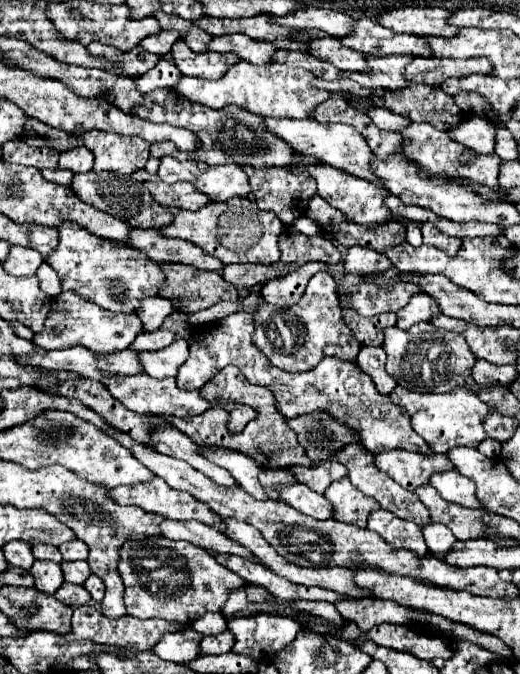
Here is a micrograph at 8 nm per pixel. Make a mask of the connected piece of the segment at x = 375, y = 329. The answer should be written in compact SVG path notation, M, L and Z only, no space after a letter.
M343 307L343 313L345 313L343 319L345 319L347 327L353 331L353 335L357 337L357 341L361 345L383 345L383 329L395 325L395 321L397 321L395 313L383 313L373 319L353 315L353 311L349 311L349 307Z

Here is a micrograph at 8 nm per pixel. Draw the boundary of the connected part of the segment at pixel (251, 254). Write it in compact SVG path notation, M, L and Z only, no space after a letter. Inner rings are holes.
M231 199L225 203L207 203L199 211L173 209L173 223L161 229L163 235L199 243L201 249L211 251L223 263L275 263L279 259L277 237L283 231L283 223L271 211L261 211L257 203L249 199ZM245 217L245 219L237 219Z

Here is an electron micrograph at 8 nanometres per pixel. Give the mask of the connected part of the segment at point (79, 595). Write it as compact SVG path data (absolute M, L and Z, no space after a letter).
M63 583L59 587L59 591L55 593L55 597L69 607L79 607L79 605L91 603L89 591L85 591L83 585L75 585L75 583Z

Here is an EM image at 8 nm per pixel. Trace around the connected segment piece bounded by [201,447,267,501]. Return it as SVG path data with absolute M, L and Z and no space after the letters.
M201 447L201 451L205 451L205 455L209 453L209 461L217 463L219 467L225 467L251 497L255 497L259 501L267 499L267 493L259 483L261 469L257 467L257 463L253 463L253 459L245 459L245 455L239 455L235 451L223 451L219 447L215 447L215 449Z

